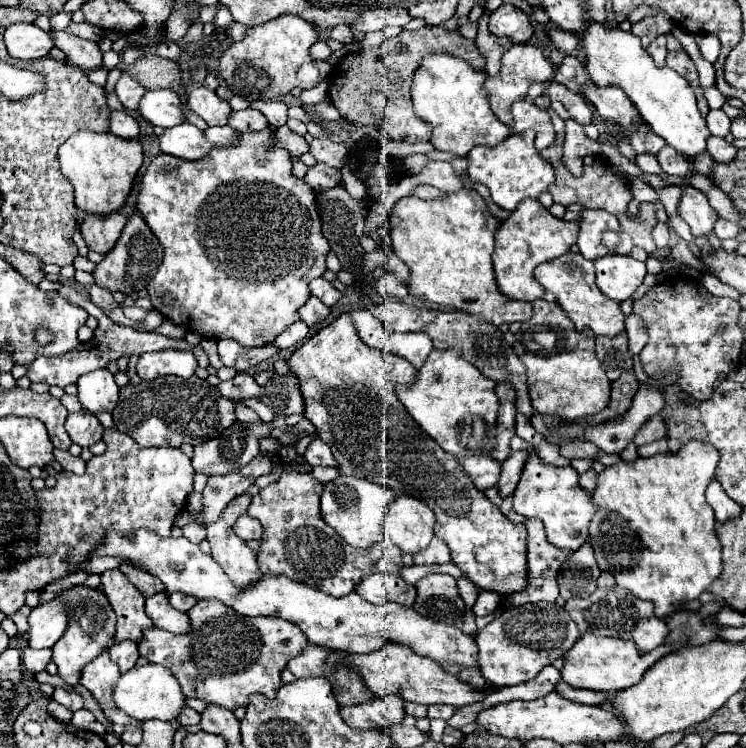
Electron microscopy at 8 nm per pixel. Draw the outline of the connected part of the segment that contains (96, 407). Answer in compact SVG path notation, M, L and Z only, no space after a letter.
M108 369L90 371L78 379L78 399L92 413L112 411L118 403L118 393L120 387Z

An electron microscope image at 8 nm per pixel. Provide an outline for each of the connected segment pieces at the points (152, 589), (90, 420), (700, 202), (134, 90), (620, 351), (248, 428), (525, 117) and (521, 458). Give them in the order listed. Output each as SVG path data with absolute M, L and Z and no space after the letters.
M122 563L120 571L134 583L134 587L144 597L150 597L150 595L154 595L158 591L164 591L164 587L162 587L162 583L158 583L158 579L154 579L150 573L146 573L142 569L136 569L132 563Z
M70 413L66 419L66 431L74 443L78 443L80 447L90 447L90 445L98 443L98 431L100 431L100 439L102 439L104 427L98 423L98 419L94 415Z
M690 185L682 193L678 213L690 225L690 231L694 237L710 233L718 219L716 211L708 203L708 197L700 189L694 189Z
M122 73L122 75L120 75L120 79L118 79L118 83L116 83L116 89L114 89L114 93L116 93L118 99L120 99L120 103L122 103L128 111L134 111L134 109L138 107L138 101L140 101L140 97L142 97L142 91L144 91L144 87L138 85L128 73Z
M620 333L616 337L596 337L596 355L610 381L616 381L622 371L632 369L626 333Z
M236 421L234 425L230 425L226 431L222 431L220 437L210 439L202 445L194 447L194 457L192 457L192 467L196 473L208 473L208 475L228 475L232 471L242 469L244 465L248 465L258 453L258 437L270 435L270 425L268 423L240 423Z
M516 101L516 103L512 103L510 111L512 111L512 117L514 117L512 133L522 133L526 129L534 129L536 131L536 149L538 151L546 149L554 141L556 133L554 133L550 115L546 111L540 111L530 101Z
M518 451L518 453L512 453L512 455L502 463L500 481L498 481L498 485L496 485L496 489L498 489L498 493L500 493L502 499L506 499L508 495L514 493L516 483L518 483L518 479L520 479L520 471L522 471L524 461L526 461L526 455L528 455L528 453Z

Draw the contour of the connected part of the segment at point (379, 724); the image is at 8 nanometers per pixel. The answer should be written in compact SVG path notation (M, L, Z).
M374 695L370 703L356 703L340 709L342 719L354 729L376 729L386 731L400 725L404 719L404 699L400 695Z

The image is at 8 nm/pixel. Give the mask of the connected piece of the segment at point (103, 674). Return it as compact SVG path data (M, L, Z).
M104 649L94 661L90 661L82 669L80 685L84 685L92 693L92 697L98 701L98 705L102 707L102 711L110 723L114 723L114 725L128 725L128 723L142 725L138 721L130 721L130 717L126 713L118 711L118 707L114 707L112 687L114 687L118 675L120 675L118 665L110 659L108 649Z

